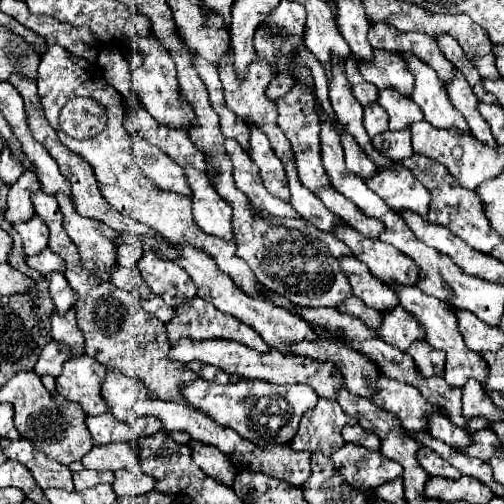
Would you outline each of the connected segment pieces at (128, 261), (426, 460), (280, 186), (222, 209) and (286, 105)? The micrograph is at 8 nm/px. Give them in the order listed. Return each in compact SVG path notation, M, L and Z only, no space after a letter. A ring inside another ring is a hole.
M117 245L117 263L121 267L137 267L141 259L141 245Z
M421 447L419 455L417 455L421 467L429 473L429 475L439 475L445 479L459 479L461 471L451 467L445 459L441 459L437 453L433 453L429 447Z
M247 123L247 127L249 127L247 155L251 155L251 161L255 163L255 167L259 167L259 175L267 191L283 201L289 201L289 187L283 163L279 161L275 151L271 151L271 145L267 143L263 131L259 131L259 127L251 127L251 123Z
M193 167L185 169L189 185L193 189L193 219L201 231L207 235L219 235L219 239L233 241L233 225L231 225L231 207L211 189L205 171L197 171Z
M295 83L291 87L291 91L283 99L279 99L277 109L279 109L277 123L279 123L281 131L285 133L285 137L291 141L301 183L309 191L315 191L319 187L329 187L329 177L327 177L327 173L323 169L321 155L319 155L321 127L319 127L319 115L317 115L317 109L315 109L315 97L313 97L311 87L299 87L299 83Z

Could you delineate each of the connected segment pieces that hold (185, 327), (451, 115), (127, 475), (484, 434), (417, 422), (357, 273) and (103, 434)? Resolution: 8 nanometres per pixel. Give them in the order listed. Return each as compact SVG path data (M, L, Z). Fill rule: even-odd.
M199 297L191 299L191 301L187 301L187 303L181 303L179 307L175 307L175 311L177 311L177 315L175 315L175 317L169 321L169 325L167 325L167 333L169 333L171 345L177 343L179 337L189 337L189 339L197 339L197 341L219 337L219 339L231 339L231 341L243 343L243 345L247 345L247 347L251 347L251 349L255 349L255 351L263 351L263 353L271 349L271 347L259 337L259 333L255 333L255 329L251 329L251 327L245 325L243 321L235 319L233 315L227 315L227 313L215 309L211 303L207 303L207 301L199 299Z
M401 55L407 59L407 67L411 67L411 73L415 75L415 93L411 93L411 99L421 107L425 119L435 127L457 127L461 131L469 131L463 115L451 105L445 87L439 83L439 75L427 67L427 63L419 63L415 55Z
M117 471L113 491L119 497L129 497L129 495L149 493L153 489L153 485L155 485L155 479L151 475L141 473L141 471L137 471L137 473L133 473L133 471Z
M481 429L477 433L471 433L471 443L467 447L459 447L459 449L461 449L461 453L483 459L483 461L489 461L493 457L503 457L501 443L491 429Z
M379 375L379 391L373 395L373 403L393 413L411 433L425 431L425 415L431 411L441 411L439 407L429 405L417 387L401 385L399 381L383 375Z
M345 255L343 259L339 259L339 267L345 271L353 295L357 295L359 299L363 299L369 307L377 309L377 311L389 311L393 309L399 301L393 295L393 291L379 279L375 279L367 265L363 265L359 259L355 259L353 255Z
M105 413L105 415L99 415L99 417L87 417L85 423L91 431L93 445L109 445L109 443L133 439L129 423L115 419L111 413Z

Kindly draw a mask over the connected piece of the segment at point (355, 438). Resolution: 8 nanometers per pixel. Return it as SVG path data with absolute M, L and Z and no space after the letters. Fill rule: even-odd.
M347 425L347 427L343 427L343 437L345 437L347 443L363 445L363 447L367 447L371 451L379 451L379 447L381 447L379 437L375 433L371 433L371 431L359 427L359 425L351 425L351 427Z

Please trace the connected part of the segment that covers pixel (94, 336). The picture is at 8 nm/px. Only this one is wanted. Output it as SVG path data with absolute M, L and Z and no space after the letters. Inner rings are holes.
M43 189L35 191L33 195L33 207L35 215L45 221L49 227L49 249L55 251L65 263L65 279L69 281L71 289L77 293L75 311L77 311L77 325L85 335L85 353L99 363L103 363L107 369L117 369L129 377L141 379L157 399L169 399L185 403L179 387L197 375L187 369L187 365L173 361L167 357L169 343L167 337L147 337L151 333L141 331L141 321L145 321L145 311L139 305L139 297L133 297L129 291L117 289L113 283L107 283L99 279L97 275L91 275L87 269L83 269L77 247L71 243L63 229L61 211L57 207L55 195L47 195Z

